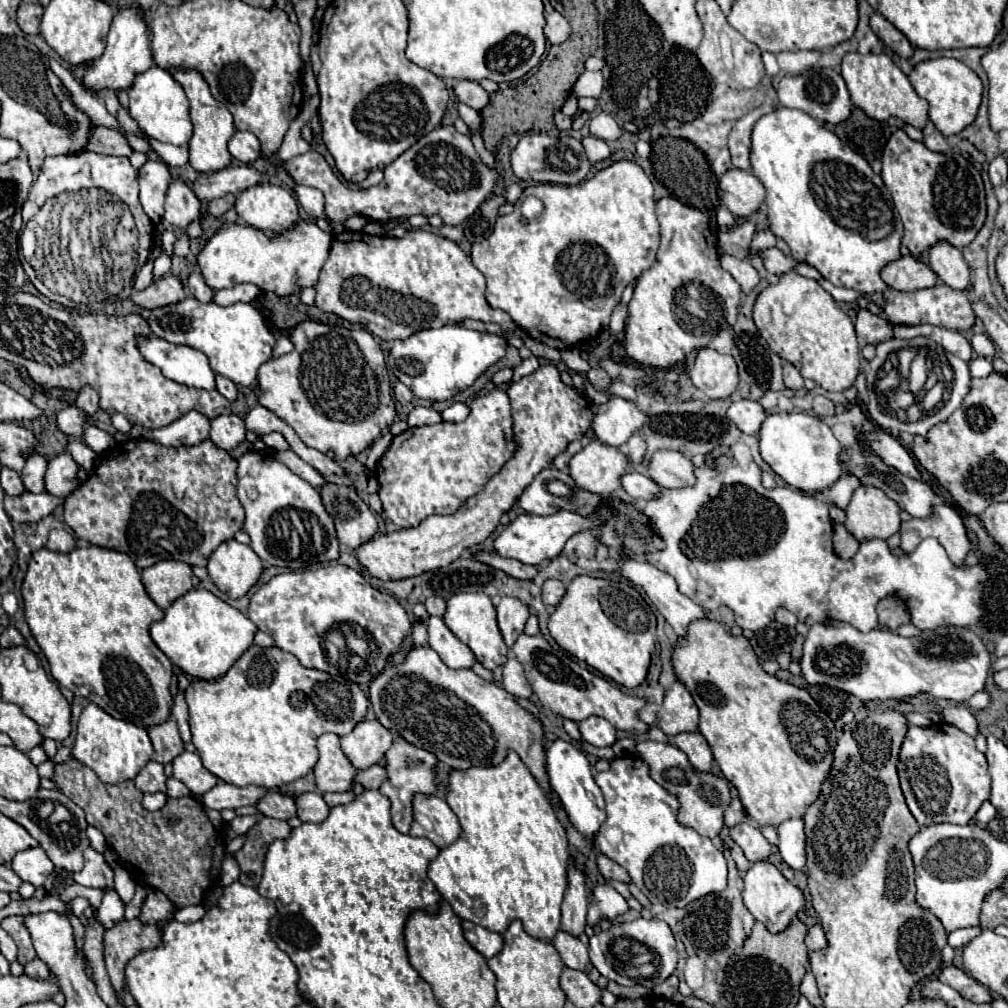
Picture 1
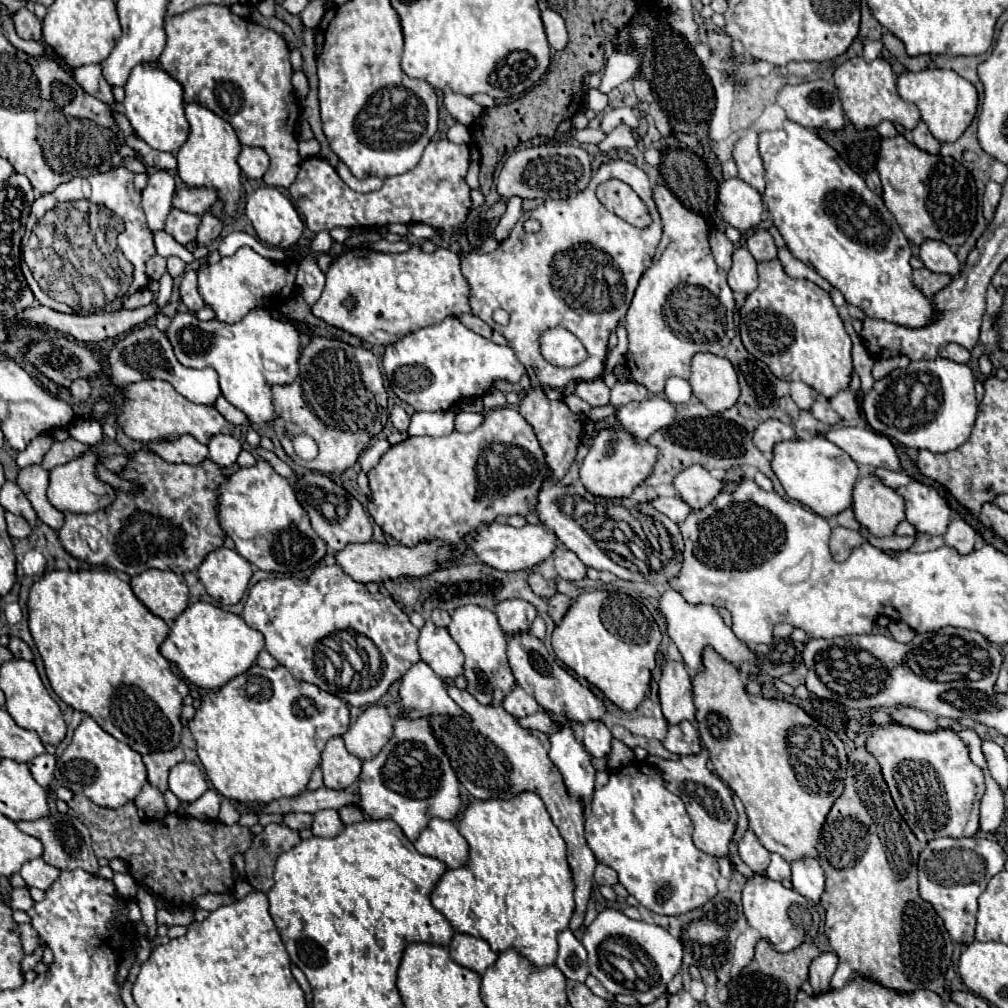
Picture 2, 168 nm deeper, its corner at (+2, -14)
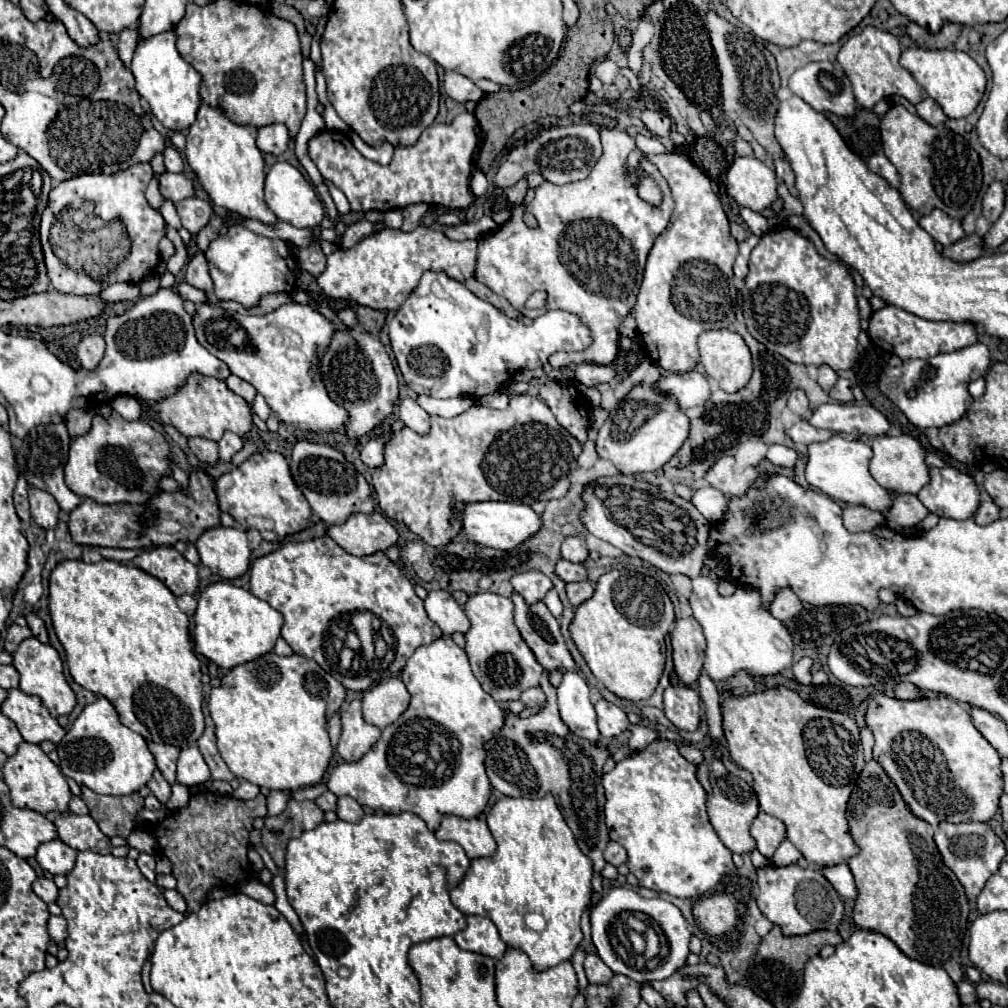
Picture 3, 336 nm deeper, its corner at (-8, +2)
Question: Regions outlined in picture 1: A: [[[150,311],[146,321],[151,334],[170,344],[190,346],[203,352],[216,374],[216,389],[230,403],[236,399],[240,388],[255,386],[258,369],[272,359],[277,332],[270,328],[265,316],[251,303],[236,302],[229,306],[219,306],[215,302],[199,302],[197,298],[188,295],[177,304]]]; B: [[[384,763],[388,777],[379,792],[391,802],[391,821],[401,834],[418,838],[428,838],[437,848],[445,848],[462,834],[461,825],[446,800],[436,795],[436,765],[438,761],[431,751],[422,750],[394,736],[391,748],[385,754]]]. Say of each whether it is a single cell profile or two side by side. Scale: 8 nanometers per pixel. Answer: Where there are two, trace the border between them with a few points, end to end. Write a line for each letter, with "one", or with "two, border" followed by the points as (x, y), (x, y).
A: two, border (216, 375), (218, 373), (225, 375), (239, 388)
B: two, border (435, 795), (417, 792), (412, 797), (412, 822), (408, 829), (409, 834)

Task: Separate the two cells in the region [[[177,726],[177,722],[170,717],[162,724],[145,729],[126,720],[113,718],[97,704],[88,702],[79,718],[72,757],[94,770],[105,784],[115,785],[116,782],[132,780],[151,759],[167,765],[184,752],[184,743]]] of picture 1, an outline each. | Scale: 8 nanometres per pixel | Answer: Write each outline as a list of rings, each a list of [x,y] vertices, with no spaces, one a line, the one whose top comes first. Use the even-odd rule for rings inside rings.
[[[90,702],[84,705],[76,733],[72,757],[83,765],[89,766],[102,782],[108,785],[134,779],[154,754],[151,739],[143,726],[113,718],[97,704]]]
[[[170,717],[162,724],[149,726],[146,729],[154,748],[152,759],[155,762],[167,765],[184,752],[184,743],[180,738],[177,726],[177,722]]]

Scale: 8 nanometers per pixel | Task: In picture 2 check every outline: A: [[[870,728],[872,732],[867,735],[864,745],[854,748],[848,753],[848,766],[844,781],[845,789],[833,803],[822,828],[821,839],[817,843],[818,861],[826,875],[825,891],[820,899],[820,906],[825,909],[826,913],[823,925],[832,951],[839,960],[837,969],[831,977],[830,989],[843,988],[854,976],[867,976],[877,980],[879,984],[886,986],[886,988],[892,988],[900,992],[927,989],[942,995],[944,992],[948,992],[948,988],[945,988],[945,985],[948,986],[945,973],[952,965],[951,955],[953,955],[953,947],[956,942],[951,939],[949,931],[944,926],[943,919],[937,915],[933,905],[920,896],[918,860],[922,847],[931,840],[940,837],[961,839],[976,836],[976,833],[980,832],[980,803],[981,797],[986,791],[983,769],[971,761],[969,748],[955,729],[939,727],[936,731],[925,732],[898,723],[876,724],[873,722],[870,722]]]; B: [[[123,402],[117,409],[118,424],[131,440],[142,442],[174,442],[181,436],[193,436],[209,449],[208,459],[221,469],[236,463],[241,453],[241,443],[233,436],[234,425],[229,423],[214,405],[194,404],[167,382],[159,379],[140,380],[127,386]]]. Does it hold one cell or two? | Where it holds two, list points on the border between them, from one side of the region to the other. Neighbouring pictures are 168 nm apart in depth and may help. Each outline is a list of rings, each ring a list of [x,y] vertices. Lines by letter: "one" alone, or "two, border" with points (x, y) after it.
A: two, border (864, 744), (879, 765), (882, 779), (897, 811), (923, 845)
B: two, border (232, 435), (230, 433), (217, 433), (205, 444)

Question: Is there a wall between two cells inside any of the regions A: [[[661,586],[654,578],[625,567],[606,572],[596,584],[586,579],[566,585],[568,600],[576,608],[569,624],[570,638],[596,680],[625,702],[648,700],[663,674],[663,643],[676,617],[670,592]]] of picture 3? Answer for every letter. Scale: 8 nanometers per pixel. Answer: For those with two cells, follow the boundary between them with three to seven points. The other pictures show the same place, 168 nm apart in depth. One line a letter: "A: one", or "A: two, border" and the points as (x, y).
A: two, border (594, 584), (592, 594), (577, 608)

